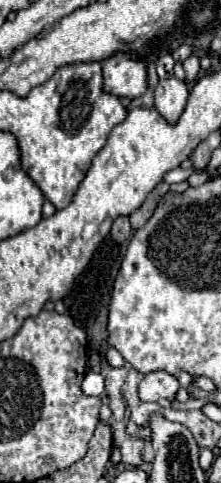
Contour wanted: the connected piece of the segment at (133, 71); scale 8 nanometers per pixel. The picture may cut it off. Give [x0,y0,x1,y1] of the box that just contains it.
[102,53,148,97]

